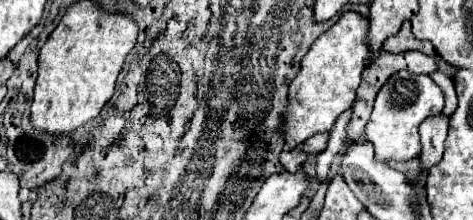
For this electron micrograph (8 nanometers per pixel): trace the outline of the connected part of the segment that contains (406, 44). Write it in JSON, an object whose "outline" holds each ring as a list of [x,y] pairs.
{"outline":[[[408,20],[402,24],[402,28],[400,28],[398,34],[386,38],[384,50],[386,50],[386,52],[418,50],[418,52],[428,54],[428,56],[434,56],[434,54],[436,54],[436,52],[434,52],[434,46],[432,46],[430,42],[426,42],[426,40],[416,40],[416,38],[412,36],[412,32],[410,32],[410,22],[408,22]]]}

